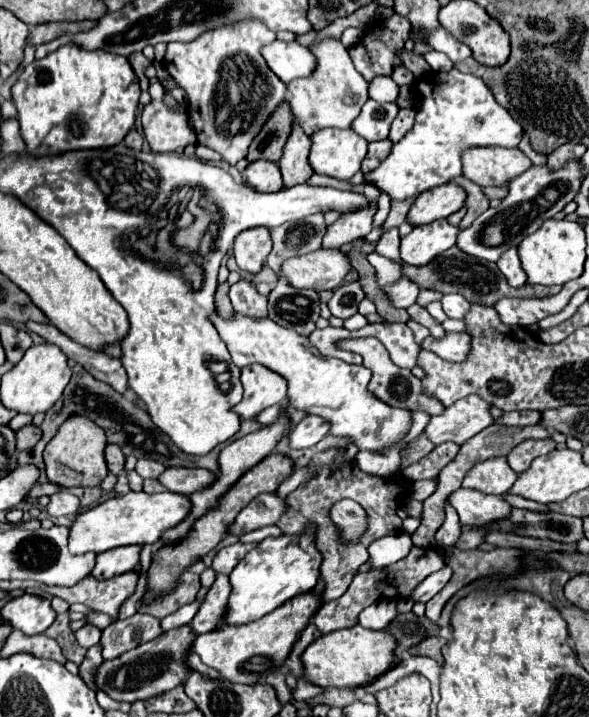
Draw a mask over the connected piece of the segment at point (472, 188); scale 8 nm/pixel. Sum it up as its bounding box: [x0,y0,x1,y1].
[454,176,488,230]

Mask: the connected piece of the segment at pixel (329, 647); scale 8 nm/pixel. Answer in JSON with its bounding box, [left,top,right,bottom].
[300,626,392,688]

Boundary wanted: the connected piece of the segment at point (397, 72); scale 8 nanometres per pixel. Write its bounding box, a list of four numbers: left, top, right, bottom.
[392,66,414,86]

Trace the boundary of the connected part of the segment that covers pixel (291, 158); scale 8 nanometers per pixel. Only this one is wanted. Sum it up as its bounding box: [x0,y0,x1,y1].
[280,122,312,186]

